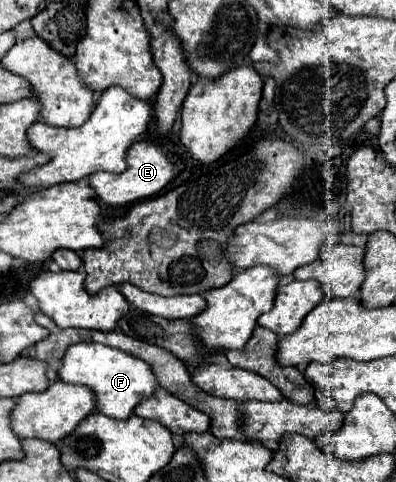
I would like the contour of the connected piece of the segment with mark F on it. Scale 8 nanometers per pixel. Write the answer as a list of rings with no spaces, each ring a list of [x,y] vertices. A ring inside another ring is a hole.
[[[101,343],[71,345],[71,349],[67,349],[61,359],[61,369],[57,371],[57,375],[65,383],[79,383],[93,389],[95,411],[105,413],[107,417],[113,417],[113,419],[129,417],[135,405],[139,405],[139,401],[153,395],[153,391],[157,389],[157,379],[145,361],[121,349],[107,347]]]

